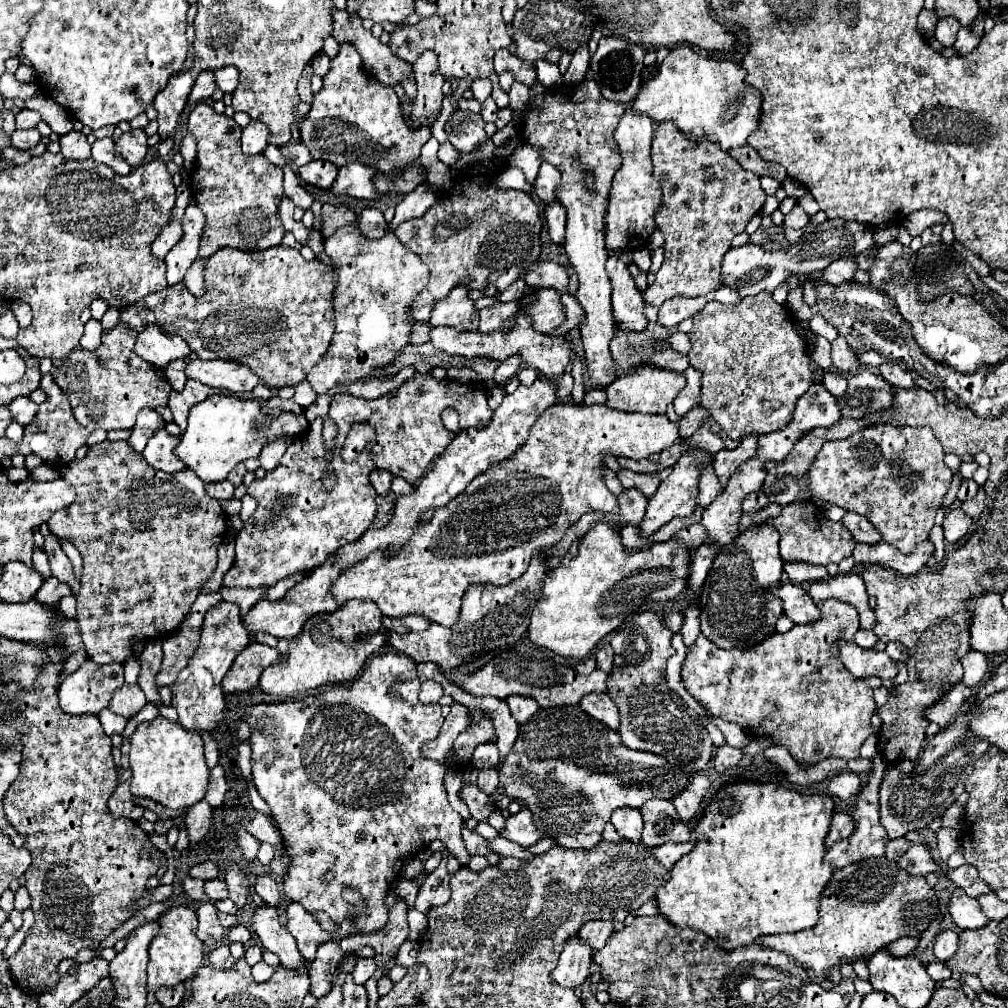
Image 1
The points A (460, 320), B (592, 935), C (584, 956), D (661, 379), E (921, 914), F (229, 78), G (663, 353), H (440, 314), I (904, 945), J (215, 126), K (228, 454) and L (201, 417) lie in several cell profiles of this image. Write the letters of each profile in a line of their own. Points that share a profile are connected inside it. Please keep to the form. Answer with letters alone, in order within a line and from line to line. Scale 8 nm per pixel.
A H
B
C
D
E
F
G
I
J
K L

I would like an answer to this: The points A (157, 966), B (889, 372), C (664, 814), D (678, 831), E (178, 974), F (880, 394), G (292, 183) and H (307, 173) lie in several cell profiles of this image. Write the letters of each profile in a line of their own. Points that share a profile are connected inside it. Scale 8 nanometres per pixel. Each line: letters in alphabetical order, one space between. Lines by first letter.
A E
B
C D
F
G
H

